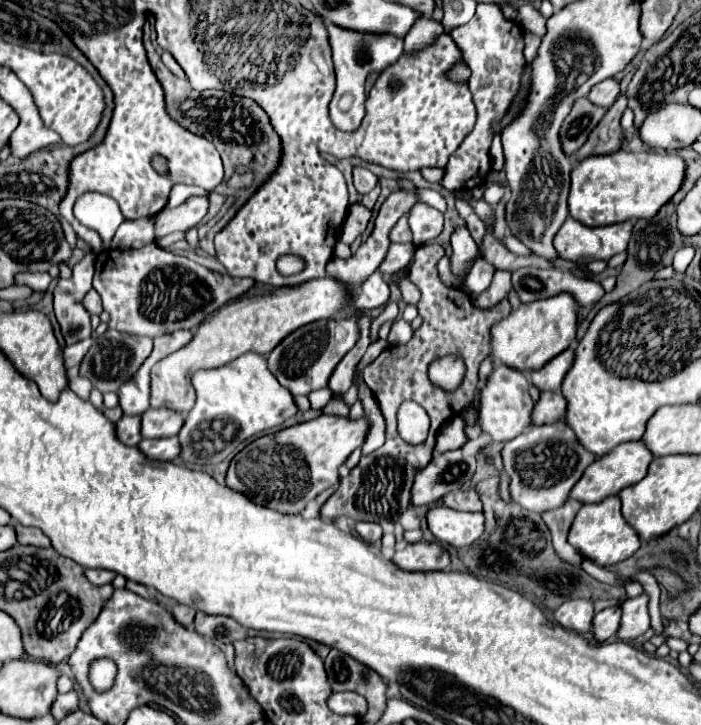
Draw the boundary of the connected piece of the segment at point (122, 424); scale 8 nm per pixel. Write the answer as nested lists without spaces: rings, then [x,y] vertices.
[[[122,416],[118,420],[118,438],[126,446],[138,446],[142,436],[140,436],[140,416]]]

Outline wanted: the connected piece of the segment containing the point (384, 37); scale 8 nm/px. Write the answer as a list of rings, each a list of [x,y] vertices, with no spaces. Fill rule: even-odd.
[[[334,24],[328,26],[330,44],[334,52],[334,66],[336,66],[336,92],[330,102],[330,118],[336,128],[344,132],[354,132],[364,118],[364,82],[368,72],[381,72],[384,66],[392,66],[402,54],[402,40],[392,34],[362,34],[338,28]]]

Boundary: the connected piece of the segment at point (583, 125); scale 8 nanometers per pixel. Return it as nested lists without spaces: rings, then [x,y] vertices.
[[[586,98],[574,100],[572,112],[566,116],[566,120],[560,128],[560,144],[562,144],[566,156],[572,156],[588,140],[588,134],[602,120],[604,112],[606,112],[604,108],[592,104]]]

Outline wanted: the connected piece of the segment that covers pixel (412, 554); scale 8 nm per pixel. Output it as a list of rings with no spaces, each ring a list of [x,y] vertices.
[[[416,542],[406,544],[392,558],[404,570],[448,570],[450,554],[444,546],[436,542]]]

